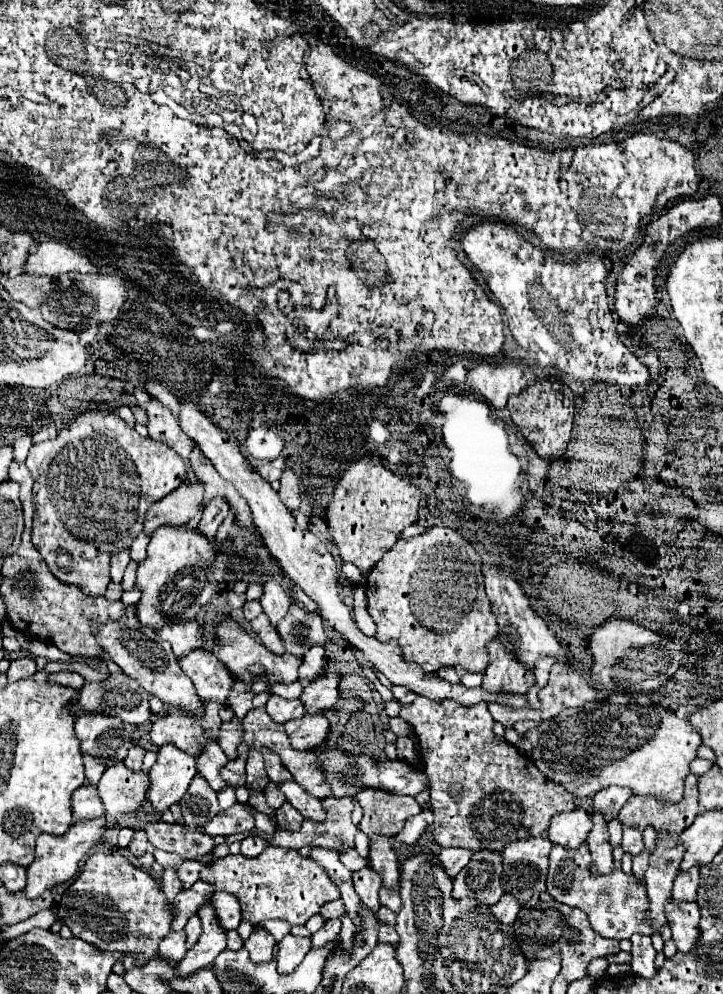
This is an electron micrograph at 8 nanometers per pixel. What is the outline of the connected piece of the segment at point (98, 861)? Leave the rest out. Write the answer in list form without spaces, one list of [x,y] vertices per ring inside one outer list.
[[[95,852],[85,860],[77,880],[65,890],[57,918],[69,926],[73,936],[101,950],[139,954],[137,966],[143,966],[149,958],[159,956],[157,946],[163,934],[171,932],[173,910],[169,910],[159,882],[143,868],[133,866],[121,854]]]

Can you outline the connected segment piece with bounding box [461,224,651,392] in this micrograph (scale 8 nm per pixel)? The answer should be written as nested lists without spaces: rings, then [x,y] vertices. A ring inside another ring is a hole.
[[[477,224],[473,230],[467,230],[461,236],[461,246],[467,258],[475,264],[475,268],[481,270],[485,282],[491,288],[491,294],[505,310],[507,326],[515,342],[529,356],[533,356],[541,368],[559,370],[557,378],[565,382],[571,390],[581,390],[589,384],[601,384],[603,380],[611,380],[625,392],[649,388],[651,376],[647,368],[619,340],[605,288],[607,270],[599,258],[589,256],[579,262],[561,262],[523,240],[517,228],[507,228],[503,224]]]

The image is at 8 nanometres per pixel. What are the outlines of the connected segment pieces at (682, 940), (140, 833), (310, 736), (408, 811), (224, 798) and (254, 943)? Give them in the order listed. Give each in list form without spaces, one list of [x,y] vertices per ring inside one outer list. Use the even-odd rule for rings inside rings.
[[[673,900],[667,902],[665,914],[673,932],[673,942],[679,952],[689,954],[701,940],[701,930],[699,930],[699,920],[701,912],[697,904],[675,904]]]
[[[137,830],[135,832],[135,836],[133,836],[133,840],[131,840],[131,844],[129,844],[129,852],[135,856],[135,858],[139,858],[139,856],[143,856],[145,852],[147,852],[147,836],[145,836],[145,830]]]
[[[305,714],[299,720],[289,720],[283,724],[289,740],[293,742],[295,750],[311,750],[325,742],[329,732],[329,722],[323,714]]]
[[[361,790],[357,800],[363,808],[360,830],[369,837],[393,836],[401,832],[405,820],[421,812],[413,796],[395,796],[383,790]]]
[[[225,786],[223,790],[219,790],[217,796],[219,796],[219,806],[221,806],[221,810],[227,810],[227,808],[231,808],[231,806],[237,802],[237,798],[235,798],[235,788],[231,788],[231,786]]]
[[[253,930],[253,934],[249,936],[249,940],[245,942],[245,948],[249,952],[251,962],[255,964],[265,964],[273,960],[273,946],[275,940],[267,930]]]

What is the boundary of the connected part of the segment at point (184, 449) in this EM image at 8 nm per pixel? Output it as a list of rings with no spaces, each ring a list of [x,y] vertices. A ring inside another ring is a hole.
[[[151,398],[151,402],[147,404],[145,410],[147,410],[147,416],[149,416],[149,422],[147,422],[149,438],[153,438],[157,442],[165,442],[169,448],[173,448],[187,462],[185,464],[187,474],[185,474],[183,484],[199,482],[197,476],[193,474],[193,468],[191,468],[191,462],[189,462],[189,456],[193,452],[193,440],[181,430],[175,416],[161,402],[157,402],[155,398]]]

